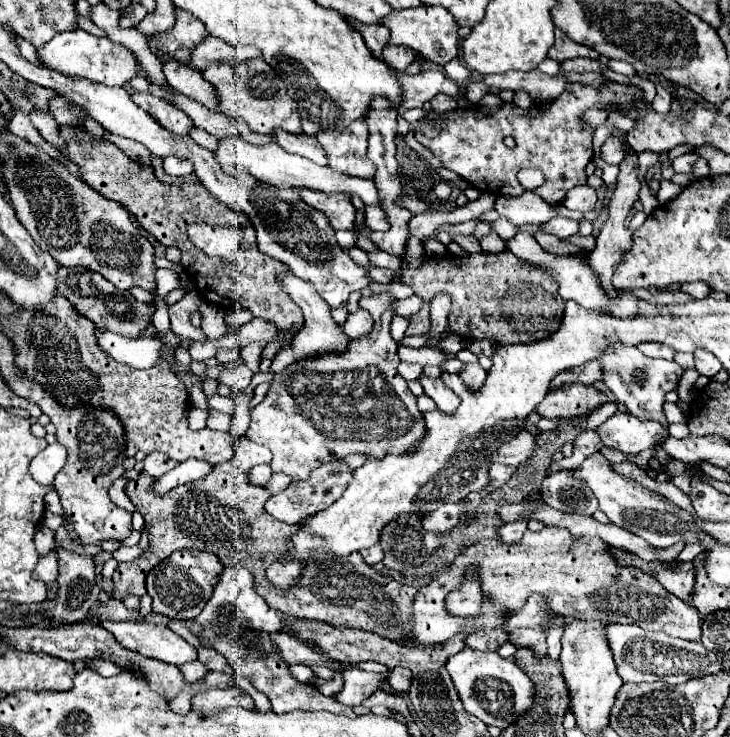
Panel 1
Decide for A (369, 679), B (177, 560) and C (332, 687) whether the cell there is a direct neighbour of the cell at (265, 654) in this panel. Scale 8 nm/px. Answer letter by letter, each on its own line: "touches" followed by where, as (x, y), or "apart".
A: touches (341, 703)
B: touches (210, 596)
C: touches (322, 692)

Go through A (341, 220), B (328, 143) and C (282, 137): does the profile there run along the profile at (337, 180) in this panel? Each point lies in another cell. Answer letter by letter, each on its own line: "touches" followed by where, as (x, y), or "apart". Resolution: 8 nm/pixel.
A: touches (324, 191)
B: touches (348, 174)
C: touches (299, 154)

